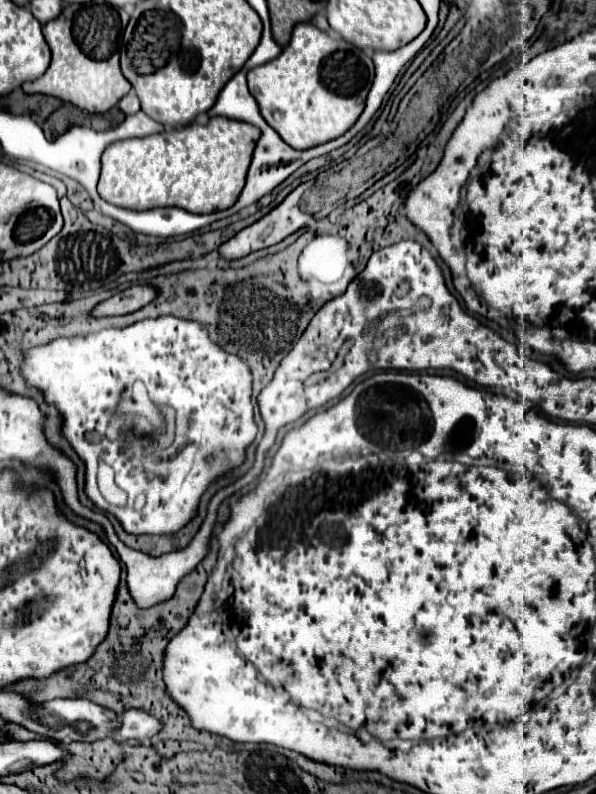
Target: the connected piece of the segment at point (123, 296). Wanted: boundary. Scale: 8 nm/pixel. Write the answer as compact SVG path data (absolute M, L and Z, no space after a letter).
M131 286L103 302L99 302L93 310L91 316L101 318L101 316L119 316L119 314L129 314L139 308L143 308L147 302L155 298L155 290L149 286Z

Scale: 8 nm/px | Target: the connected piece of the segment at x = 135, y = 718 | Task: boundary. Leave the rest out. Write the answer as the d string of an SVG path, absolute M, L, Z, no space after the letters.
M127 710L127 714L123 714L121 718L121 728L115 730L111 736L125 744L129 738L137 738L137 740L147 740L153 742L157 740L159 734L159 720L149 716L143 710Z

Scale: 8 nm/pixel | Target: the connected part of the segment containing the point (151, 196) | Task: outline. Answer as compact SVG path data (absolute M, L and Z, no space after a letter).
M215 116L203 126L193 122L181 130L161 132L161 134L135 138L135 140L113 142L111 146L105 148L103 158L101 158L101 178L97 186L99 196L109 204L137 210L137 212L163 208L163 206L175 206L175 208L183 208L195 214L227 210L233 206L233 202L239 198L245 186L245 176L247 176L249 162L251 162L259 136L261 136L261 130L255 128L253 124Z

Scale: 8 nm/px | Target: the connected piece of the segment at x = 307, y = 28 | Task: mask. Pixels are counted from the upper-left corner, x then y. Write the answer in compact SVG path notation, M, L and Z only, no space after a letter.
M307 22L307 24L295 26L293 38L283 48L283 52L275 60L253 68L247 74L247 82L249 82L249 90L253 98L257 100L261 108L261 116L265 118L265 122L291 148L305 150L305 148L313 148L317 144L325 144L329 140L339 138L357 122L357 118L361 116L365 108L365 98L373 82L373 62L357 46L347 44L345 40L333 40L325 32L315 28L311 22Z

